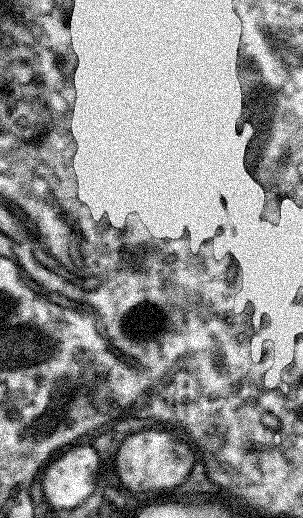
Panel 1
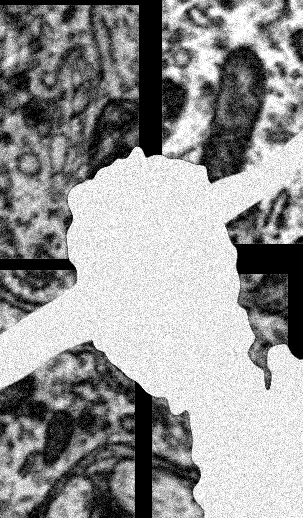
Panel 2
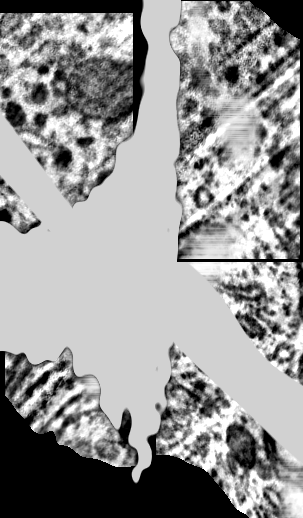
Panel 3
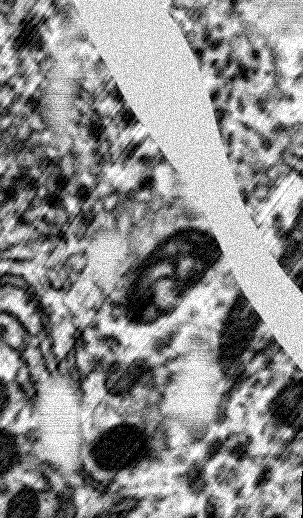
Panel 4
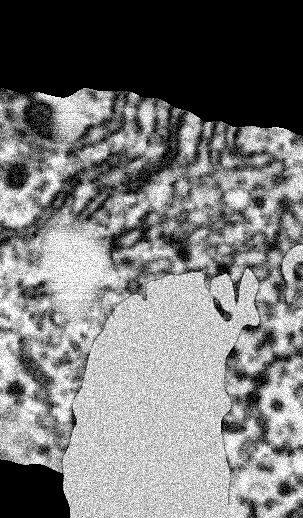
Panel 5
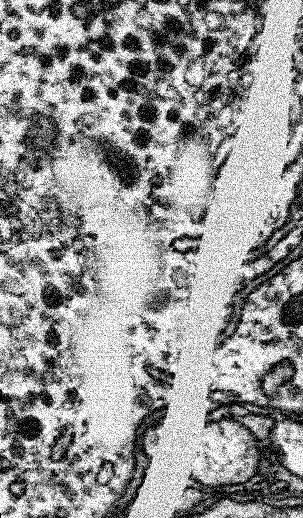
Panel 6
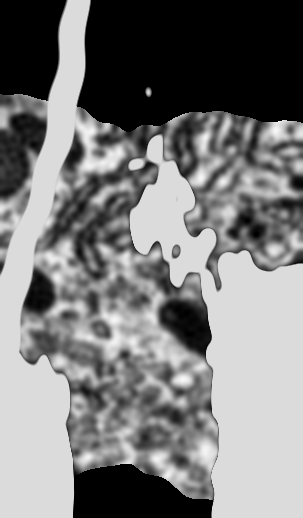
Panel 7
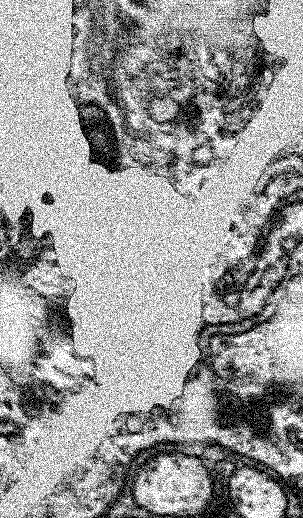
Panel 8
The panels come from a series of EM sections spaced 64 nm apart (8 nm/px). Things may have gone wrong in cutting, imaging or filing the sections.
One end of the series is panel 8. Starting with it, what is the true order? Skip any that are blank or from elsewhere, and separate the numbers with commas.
8, 2, 4, 1, 7, 6, 5, 3

